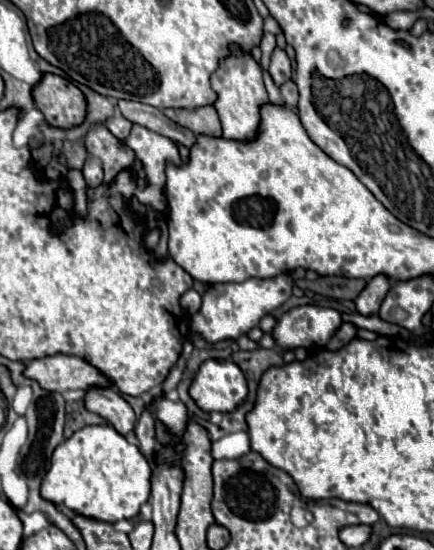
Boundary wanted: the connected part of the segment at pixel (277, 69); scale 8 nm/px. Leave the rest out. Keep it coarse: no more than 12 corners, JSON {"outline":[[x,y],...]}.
{"outline":[[274,50],[268,72],[276,86],[290,80],[292,66],[284,50]]}

